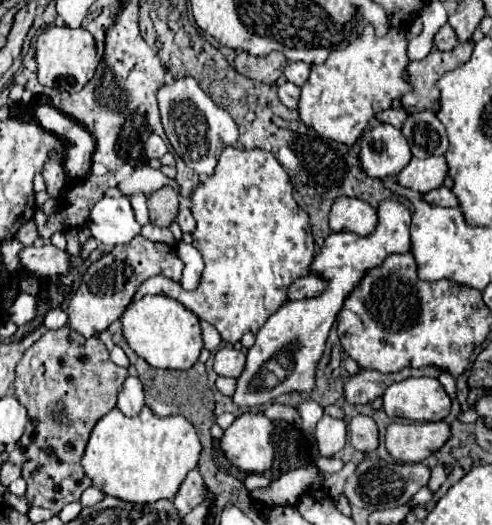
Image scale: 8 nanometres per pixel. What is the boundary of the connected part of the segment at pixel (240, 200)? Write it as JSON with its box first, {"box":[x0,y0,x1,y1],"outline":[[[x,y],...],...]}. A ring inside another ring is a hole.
{"box":[134,147,314,343],"outline":[[[224,147],[214,173],[192,191],[192,215],[196,219],[196,231],[192,233],[192,245],[204,257],[202,283],[196,291],[184,291],[182,287],[166,287],[162,277],[152,277],[138,289],[134,299],[144,295],[172,295],[178,303],[188,307],[198,319],[216,327],[222,341],[238,343],[244,333],[258,333],[258,329],[276,313],[286,301],[288,285],[308,275],[308,267],[314,257],[314,239],[310,233],[310,219],[304,209],[292,197],[292,183],[280,161],[262,149],[238,149]]]}

